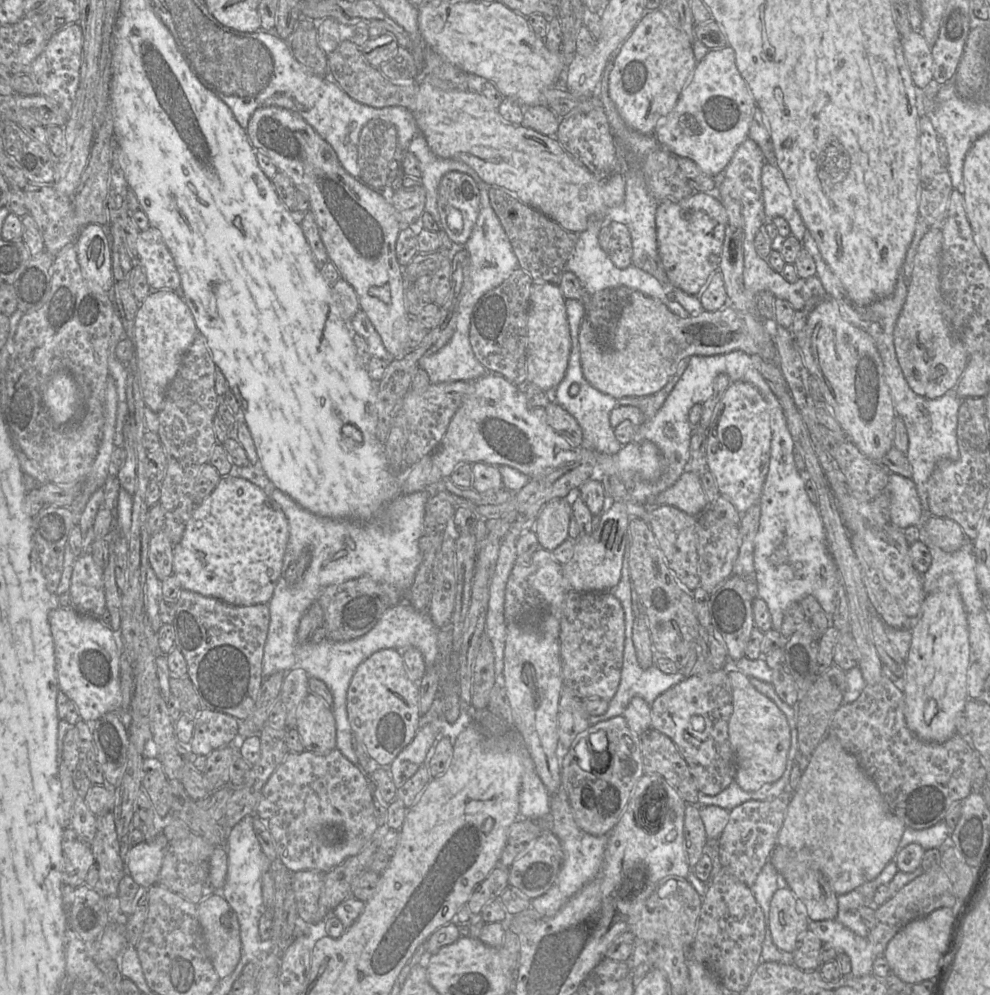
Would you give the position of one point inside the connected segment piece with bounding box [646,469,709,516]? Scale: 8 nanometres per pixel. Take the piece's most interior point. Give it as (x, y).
(687, 495)

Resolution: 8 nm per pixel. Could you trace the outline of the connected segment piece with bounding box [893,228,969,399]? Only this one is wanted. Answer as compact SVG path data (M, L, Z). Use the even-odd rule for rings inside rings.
M928 228L914 257L907 297L895 324L896 357L909 387L919 396L935 399L953 391L968 360L964 345L951 326L951 309L940 289L941 229Z

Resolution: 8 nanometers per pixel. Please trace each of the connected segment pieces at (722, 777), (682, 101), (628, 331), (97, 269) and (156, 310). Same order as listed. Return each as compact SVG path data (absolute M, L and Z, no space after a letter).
M725 668L709 673L691 673L650 704L650 727L672 740L695 779L698 791L705 795L716 795L735 780L736 760L728 733L732 712L732 688Z
M726 45L709 50L696 64L674 108L656 125L654 134L661 147L668 149L676 157L691 159L704 173L713 177L726 169L737 148L749 138L750 124L756 108L756 100L736 66L735 51Z
M628 287L615 288L621 303L620 314L606 339L608 348L601 344L599 333L585 317L579 330L579 350L584 378L597 390L615 398L647 396L660 391L676 373L679 363L691 356L713 356L740 350L748 355L759 355L764 361L775 361L776 347L771 336L771 324L747 318L747 325L733 306L727 304L716 311L702 310L699 314L679 317L668 307L640 291Z
M90 223L82 227L75 241L77 260L84 278L110 292L113 286L109 229Z
M151 290L140 302L135 317L134 348L145 405L159 413L174 380L183 355L199 333L184 297L176 290Z

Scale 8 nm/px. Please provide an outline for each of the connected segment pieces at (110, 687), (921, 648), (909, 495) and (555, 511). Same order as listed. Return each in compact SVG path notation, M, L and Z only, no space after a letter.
M53 607L49 613L49 623L55 645L55 664L60 691L78 707L80 719L94 722L103 714L119 711L122 706L120 685L120 631L113 631L96 617L84 616L72 608Z
M957 586L928 594L919 616L913 620L912 639L905 659L903 677L904 714L908 729L925 742L943 743L956 734L956 719L968 700L967 671L970 665L970 643L965 607Z
M890 473L884 491L890 496L888 518L893 525L904 530L922 523L923 508L911 478Z
M555 498L549 501L539 512L534 524L539 546L553 551L567 540L571 517L571 500Z

